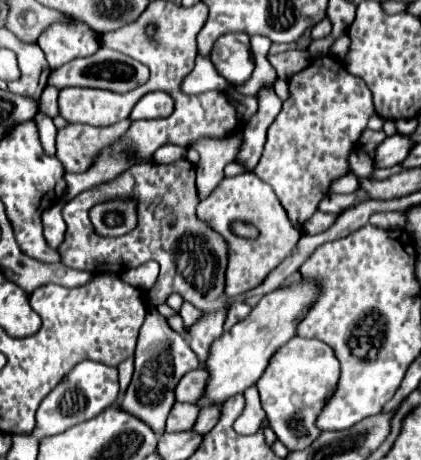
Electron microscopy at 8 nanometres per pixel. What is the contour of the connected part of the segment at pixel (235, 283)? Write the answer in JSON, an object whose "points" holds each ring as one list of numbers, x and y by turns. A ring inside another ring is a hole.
{"points":[[253,172,223,178,219,184,199,206,197,216,209,222,227,242,229,242,229,266,227,266,227,296,237,298,253,288,257,288,269,272,273,272,289,252,297,246,301,232,297,232,295,224,289,220,285,208,277,200,273,188,259,179],[233,222,253,224,259,230,259,236,253,240,239,238,233,230]]}

